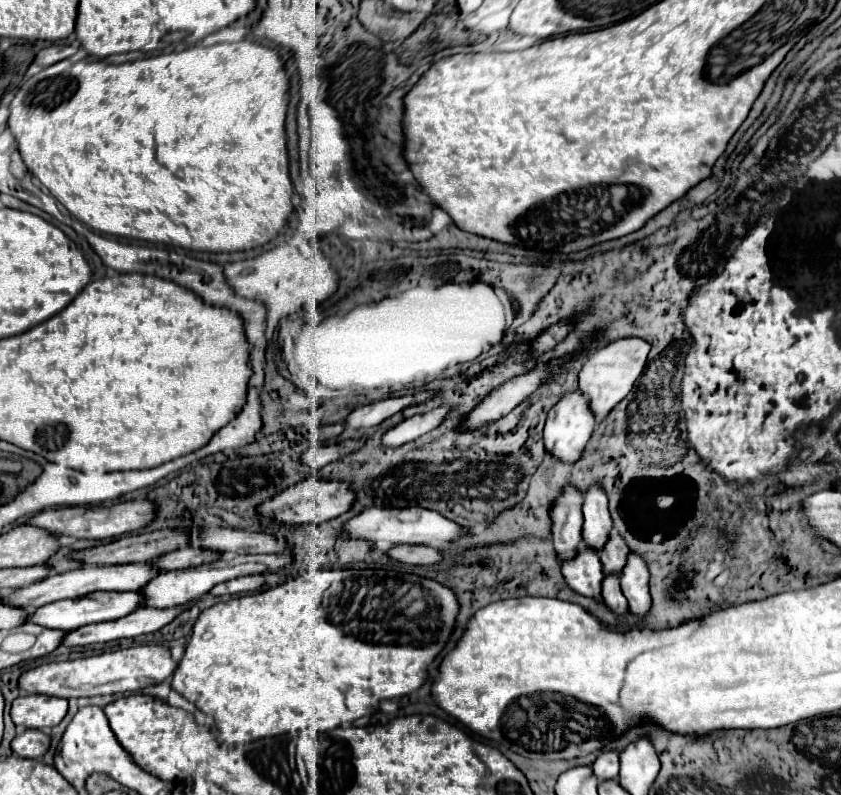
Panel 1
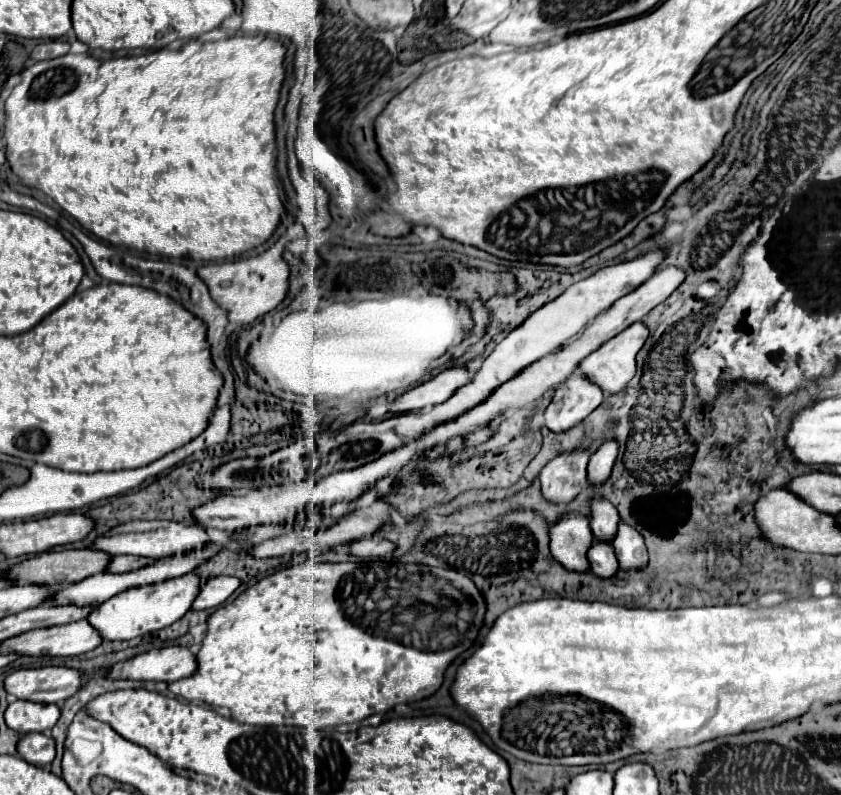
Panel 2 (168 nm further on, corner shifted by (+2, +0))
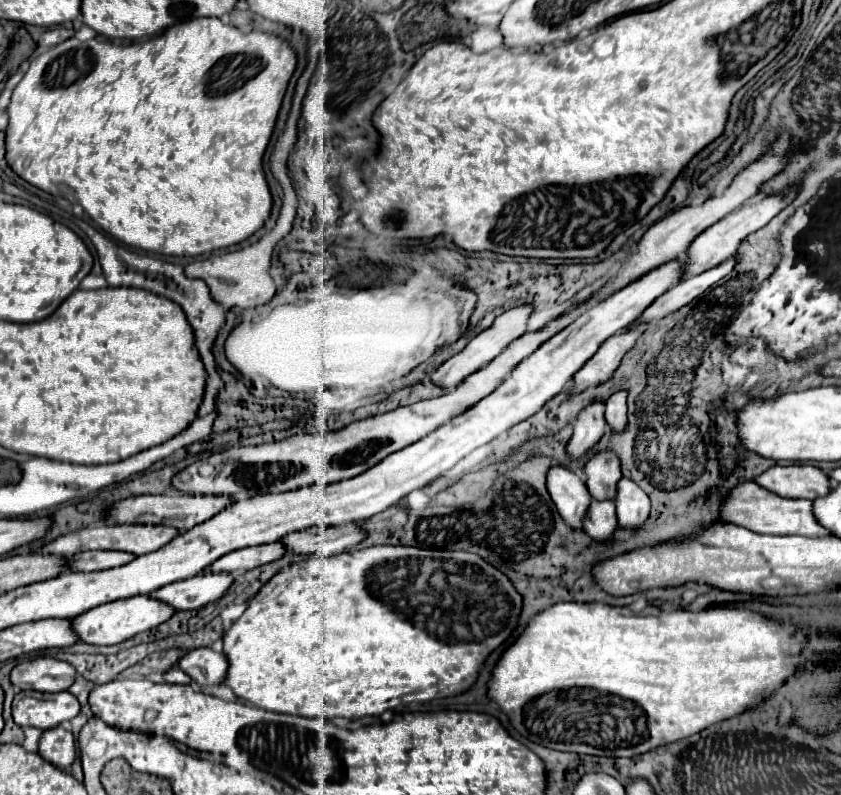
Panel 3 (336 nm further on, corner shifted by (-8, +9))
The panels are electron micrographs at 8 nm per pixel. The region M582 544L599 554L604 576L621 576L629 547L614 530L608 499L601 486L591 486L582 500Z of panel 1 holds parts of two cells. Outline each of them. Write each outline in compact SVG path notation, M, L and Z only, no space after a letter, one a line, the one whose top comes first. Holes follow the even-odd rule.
M591 486L582 500L582 544L592 552L603 552L614 525L608 510L608 499L601 486Z
M613 529L603 552L598 553L604 576L621 576L623 567L627 564L629 552L631 550L627 547L623 537Z

